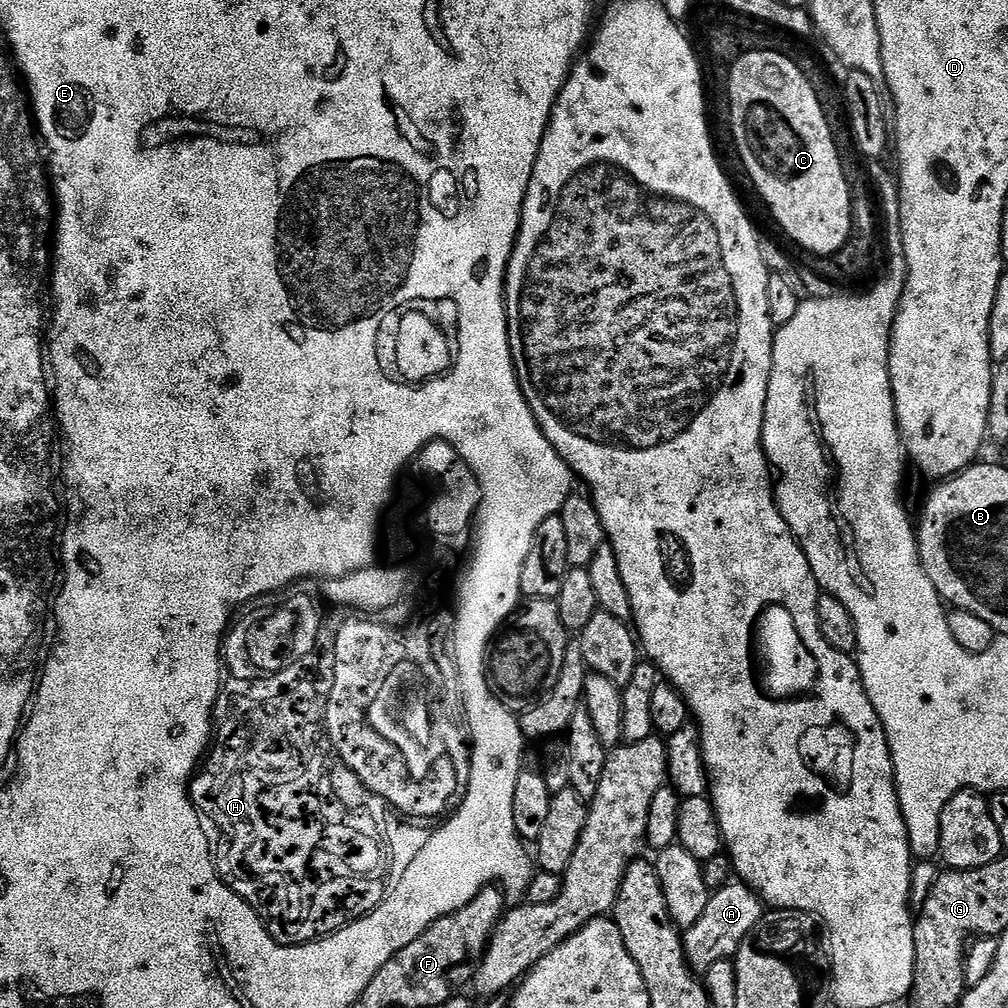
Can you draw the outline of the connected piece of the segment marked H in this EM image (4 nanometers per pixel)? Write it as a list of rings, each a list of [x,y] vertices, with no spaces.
[[[254,708],[247,713],[250,714],[252,722],[244,724],[248,730],[242,730],[244,734],[248,734],[241,745],[243,751],[238,752],[234,750],[235,747],[222,745],[220,740],[212,740],[210,730],[207,738],[202,738],[202,750],[196,755],[196,760],[184,779],[183,793],[192,800],[190,811],[195,821],[200,824],[201,834],[207,838],[210,855],[208,864],[211,865],[214,876],[222,882],[222,886],[234,890],[238,898],[252,905],[252,909],[260,915],[263,928],[276,942],[293,949],[301,948],[314,944],[368,915],[364,908],[365,883],[338,880],[324,884],[316,892],[314,878],[314,886],[310,890],[310,880],[306,880],[304,870],[308,868],[308,856],[313,858],[312,852],[308,852],[308,848],[300,848],[300,852],[296,852],[296,816],[300,816],[300,820],[304,820],[304,816],[312,816],[312,784],[316,784],[316,762],[306,762],[306,758],[298,758],[300,752],[296,748],[302,740],[313,744],[325,743],[326,732],[308,732],[302,737],[293,733],[266,740],[265,736],[256,733]]]

